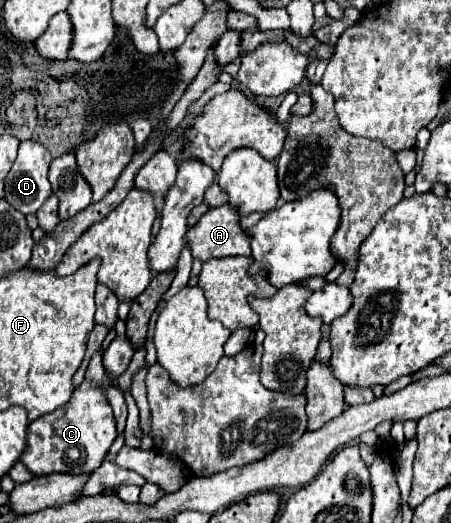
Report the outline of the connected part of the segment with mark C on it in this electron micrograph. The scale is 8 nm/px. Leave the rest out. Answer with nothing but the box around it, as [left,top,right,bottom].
[20,349,116,475]

